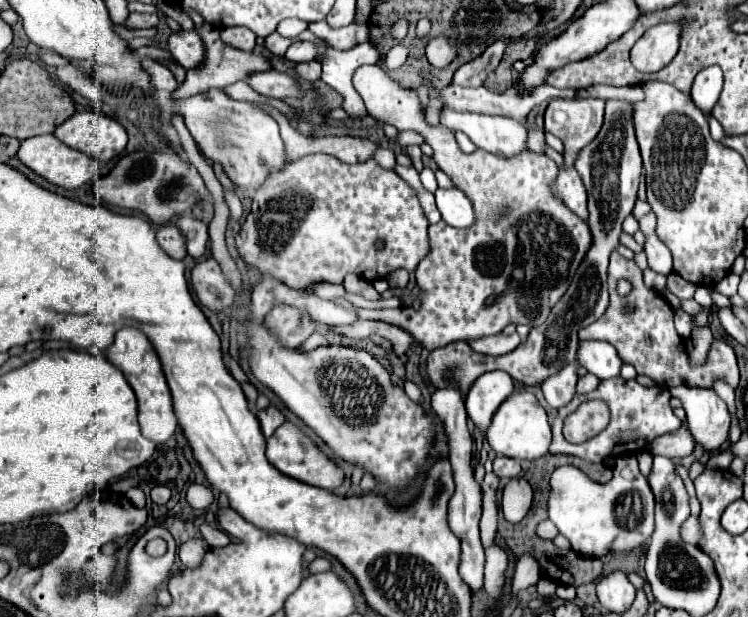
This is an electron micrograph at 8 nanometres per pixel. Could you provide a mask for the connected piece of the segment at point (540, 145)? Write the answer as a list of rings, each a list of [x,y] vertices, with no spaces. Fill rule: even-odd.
[[[530,130],[530,132],[528,132],[528,148],[530,148],[532,152],[536,152],[536,154],[544,154],[544,150],[546,150],[546,140],[544,140],[544,136],[542,136],[540,130]]]

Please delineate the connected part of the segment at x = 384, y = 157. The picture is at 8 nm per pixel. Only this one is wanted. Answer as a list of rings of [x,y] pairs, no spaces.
[[[380,148],[376,154],[374,154],[374,160],[386,168],[394,168],[396,166],[396,154],[394,150],[390,148]]]

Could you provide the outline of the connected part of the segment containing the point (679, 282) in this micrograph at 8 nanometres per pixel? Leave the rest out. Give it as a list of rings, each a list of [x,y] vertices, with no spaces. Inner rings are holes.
[[[676,272],[668,274],[668,288],[678,296],[678,298],[692,298],[694,292],[696,292],[696,284],[684,280],[682,276],[678,276]]]

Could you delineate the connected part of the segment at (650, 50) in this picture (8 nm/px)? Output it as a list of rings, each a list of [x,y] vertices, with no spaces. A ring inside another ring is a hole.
[[[658,24],[650,28],[630,51],[630,60],[640,72],[662,70],[678,52],[680,26],[678,24]]]

